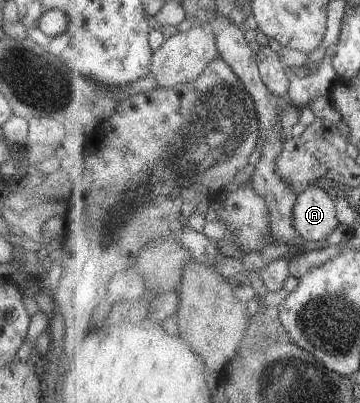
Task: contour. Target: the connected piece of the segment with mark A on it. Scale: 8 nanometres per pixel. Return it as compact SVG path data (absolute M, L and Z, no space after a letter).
M316 185L297 193L292 207L294 227L308 241L327 240L340 225L336 219L336 202L324 189Z

